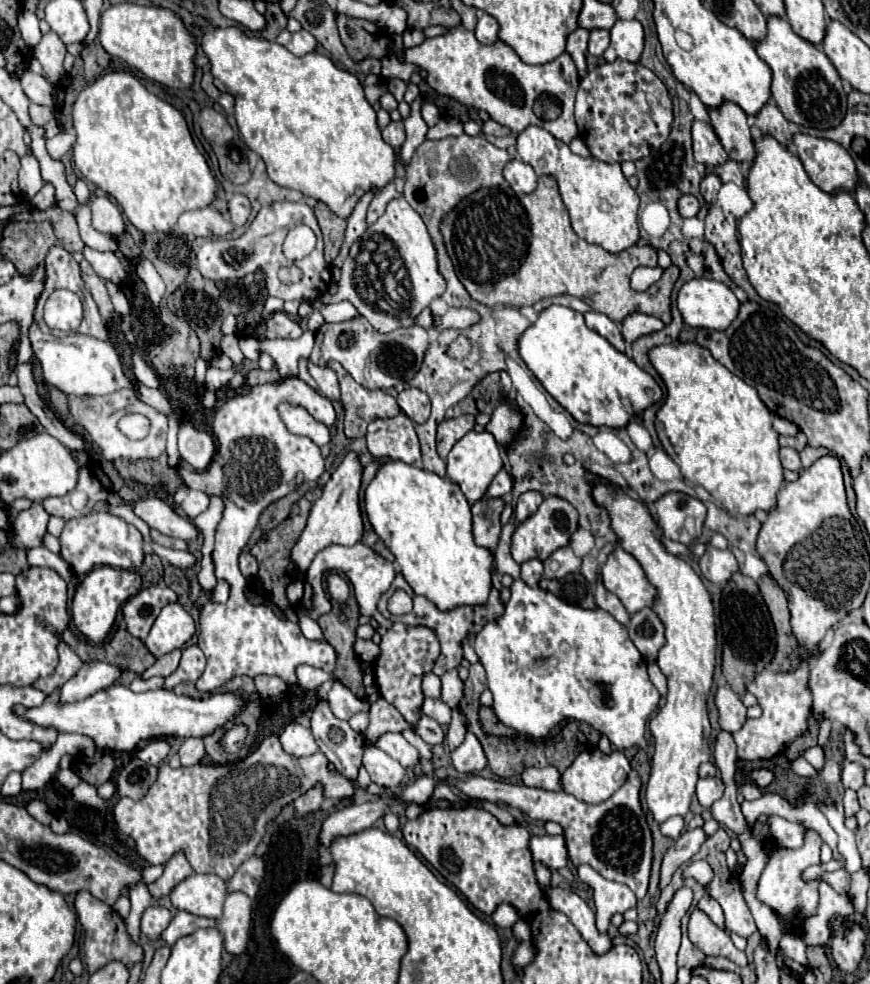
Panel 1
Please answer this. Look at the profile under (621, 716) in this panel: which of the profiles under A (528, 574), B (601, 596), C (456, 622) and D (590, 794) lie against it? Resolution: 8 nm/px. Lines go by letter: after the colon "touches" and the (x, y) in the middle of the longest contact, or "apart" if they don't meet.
A: touches (527, 583)
B: touches (611, 615)
C: touches (492, 621)
D: touches (620, 749)

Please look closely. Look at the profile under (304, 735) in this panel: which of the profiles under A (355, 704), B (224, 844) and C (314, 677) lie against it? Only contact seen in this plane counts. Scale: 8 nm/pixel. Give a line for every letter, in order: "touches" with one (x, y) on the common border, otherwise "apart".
A: apart
B: touches (290, 753)
C: apart

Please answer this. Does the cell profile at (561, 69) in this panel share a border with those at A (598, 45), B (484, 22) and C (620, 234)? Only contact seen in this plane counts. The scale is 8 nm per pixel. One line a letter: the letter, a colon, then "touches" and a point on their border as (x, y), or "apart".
A: apart
B: touches (481, 41)
C: touches (547, 131)

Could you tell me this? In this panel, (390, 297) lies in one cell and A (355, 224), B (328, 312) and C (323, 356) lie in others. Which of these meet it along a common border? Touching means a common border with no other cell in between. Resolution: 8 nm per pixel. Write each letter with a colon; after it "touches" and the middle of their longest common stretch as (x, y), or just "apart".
A: touches (353, 243)
B: touches (350, 304)
C: touches (380, 331)

